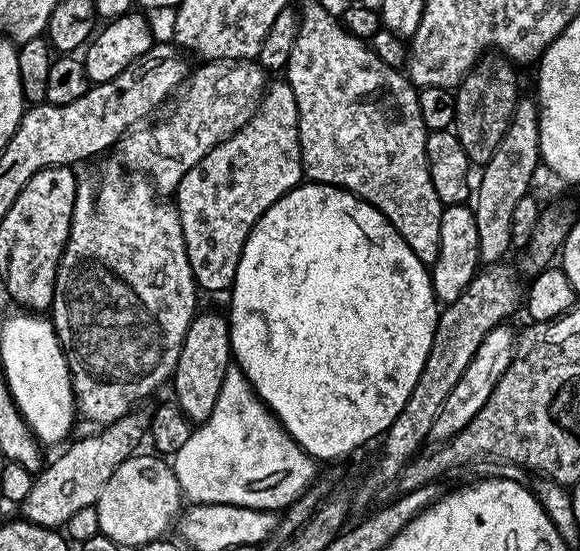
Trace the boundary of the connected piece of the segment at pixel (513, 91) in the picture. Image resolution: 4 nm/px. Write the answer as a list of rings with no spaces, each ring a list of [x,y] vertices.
[[[487,54],[471,68],[454,92],[456,102],[456,118],[452,130],[460,138],[460,146],[464,146],[464,154],[468,154],[471,165],[481,166],[496,154],[496,146],[504,138],[504,130],[508,130],[508,122],[512,118],[512,110],[516,110],[516,102],[520,98],[518,92],[518,76],[515,65],[501,54]]]

